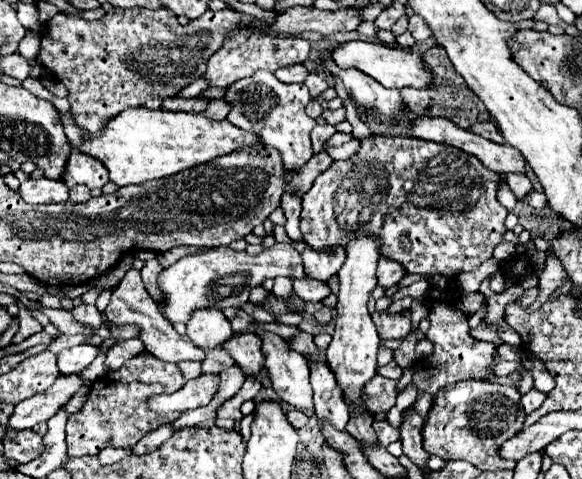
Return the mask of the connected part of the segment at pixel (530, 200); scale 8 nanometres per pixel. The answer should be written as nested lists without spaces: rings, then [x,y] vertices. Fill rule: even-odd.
[[[532,191],[526,199],[522,199],[524,203],[528,203],[528,205],[532,205],[532,207],[536,207],[536,209],[544,209],[544,207],[548,207],[548,201],[546,201],[546,197],[544,197],[544,193],[542,191]]]

